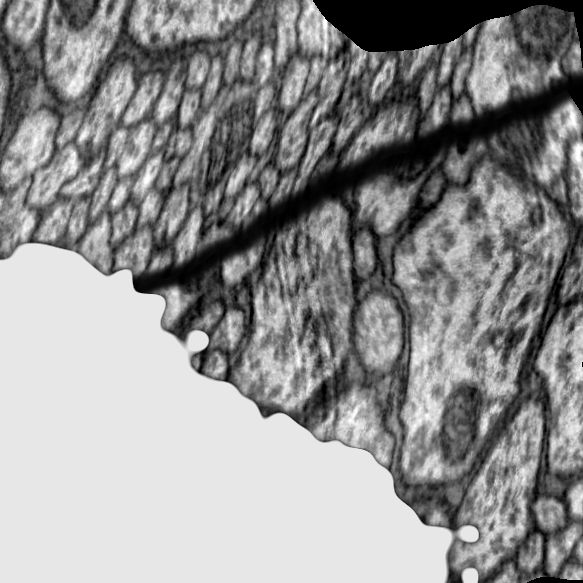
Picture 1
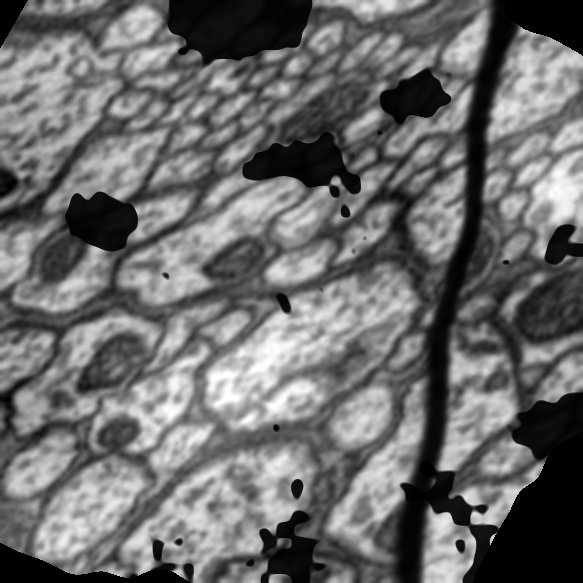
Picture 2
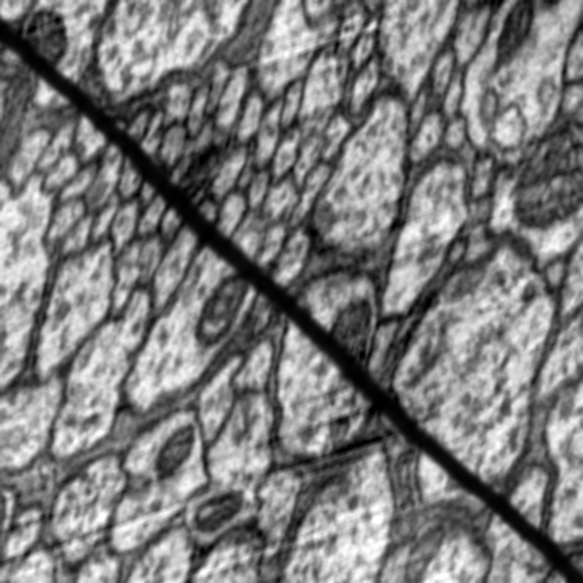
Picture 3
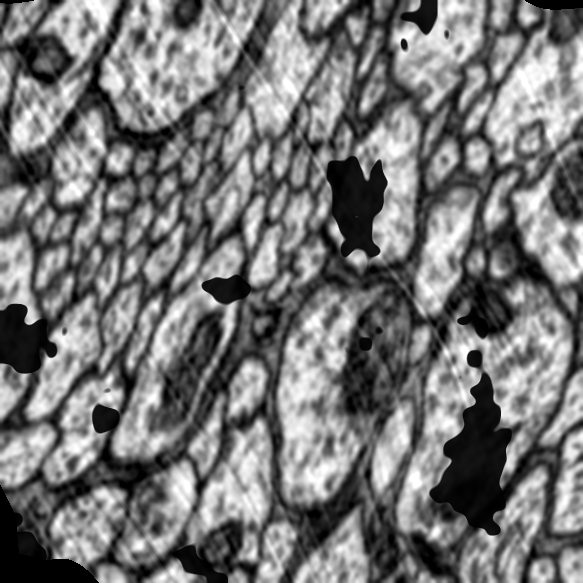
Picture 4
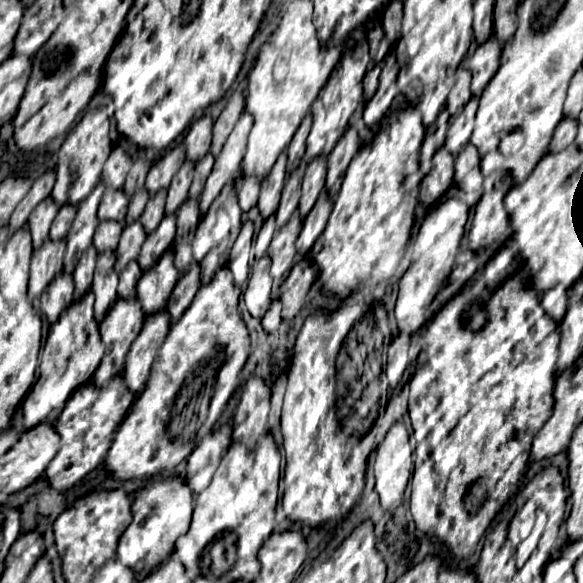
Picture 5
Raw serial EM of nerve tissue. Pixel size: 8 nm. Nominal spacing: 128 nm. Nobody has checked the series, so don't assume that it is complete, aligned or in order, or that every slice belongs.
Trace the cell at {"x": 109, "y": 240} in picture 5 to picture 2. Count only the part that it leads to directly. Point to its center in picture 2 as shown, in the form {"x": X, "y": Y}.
{"x": 202, "y": 108}

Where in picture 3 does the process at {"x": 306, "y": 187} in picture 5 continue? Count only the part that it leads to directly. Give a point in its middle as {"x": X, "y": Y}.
{"x": 309, "y": 155}

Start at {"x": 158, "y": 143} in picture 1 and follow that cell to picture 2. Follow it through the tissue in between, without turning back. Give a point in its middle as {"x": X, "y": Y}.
{"x": 259, "y": 78}

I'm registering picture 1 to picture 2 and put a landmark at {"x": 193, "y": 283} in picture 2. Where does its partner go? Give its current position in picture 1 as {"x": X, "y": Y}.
{"x": 177, "y": 316}

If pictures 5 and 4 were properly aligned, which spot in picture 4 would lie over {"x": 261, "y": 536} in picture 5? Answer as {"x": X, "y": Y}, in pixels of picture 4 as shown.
{"x": 264, "y": 534}

